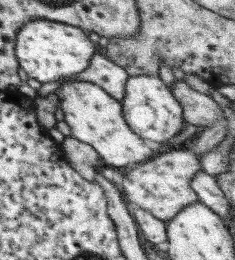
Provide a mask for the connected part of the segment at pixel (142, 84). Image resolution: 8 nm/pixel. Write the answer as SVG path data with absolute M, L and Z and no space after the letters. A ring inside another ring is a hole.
M128 76L125 79L123 98L119 100L126 125L144 141L158 145L172 142L172 138L185 126L182 108L158 76Z

